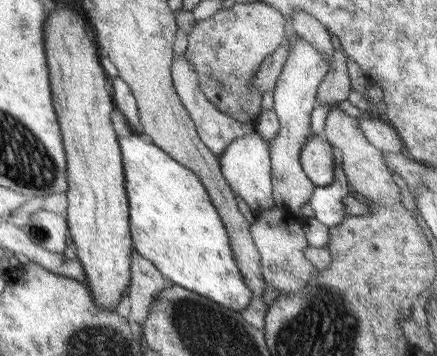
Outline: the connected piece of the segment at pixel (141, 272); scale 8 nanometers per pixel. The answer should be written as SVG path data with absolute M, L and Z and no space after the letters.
M132 251L132 277L129 289L131 311L126 319L135 324L140 333L143 333L143 324L149 318L151 303L170 285L171 283L151 262Z

